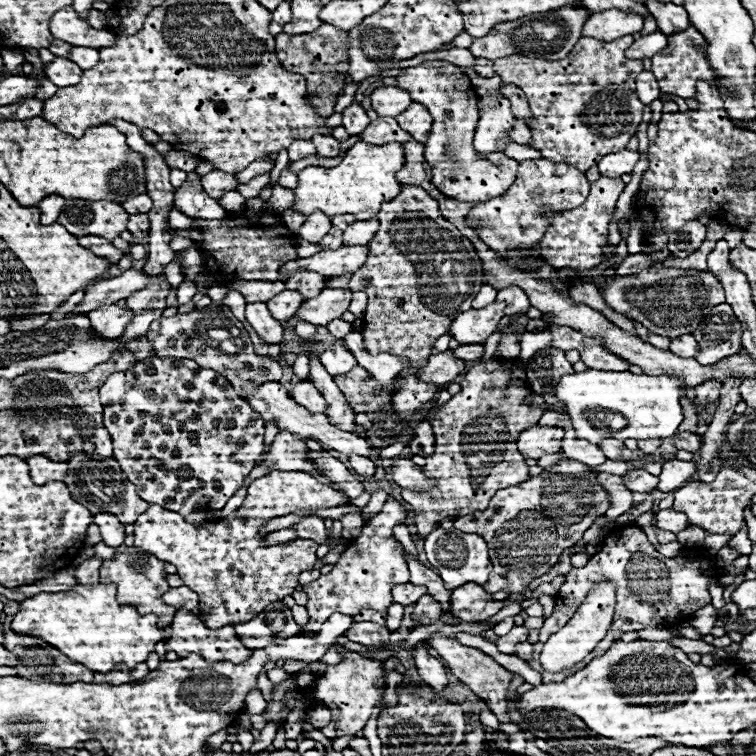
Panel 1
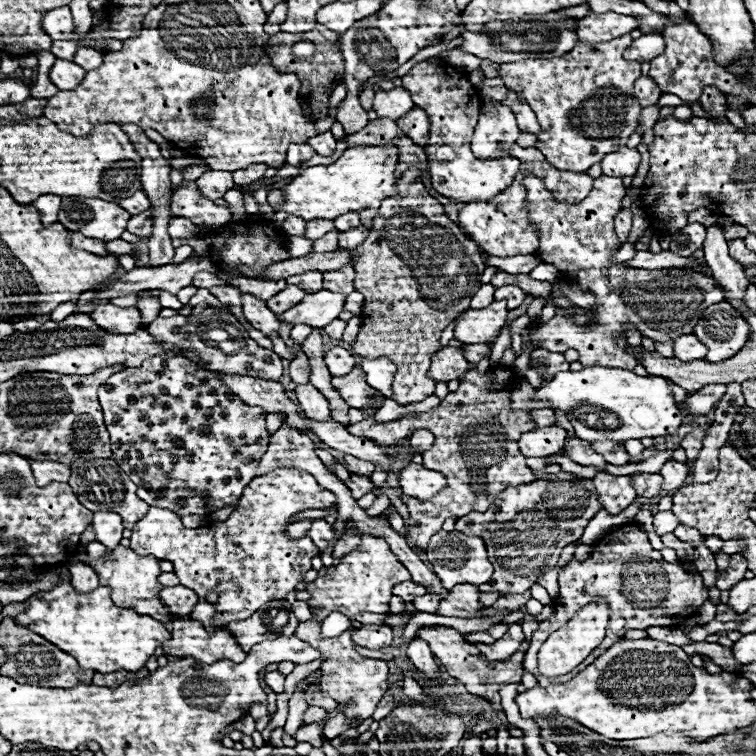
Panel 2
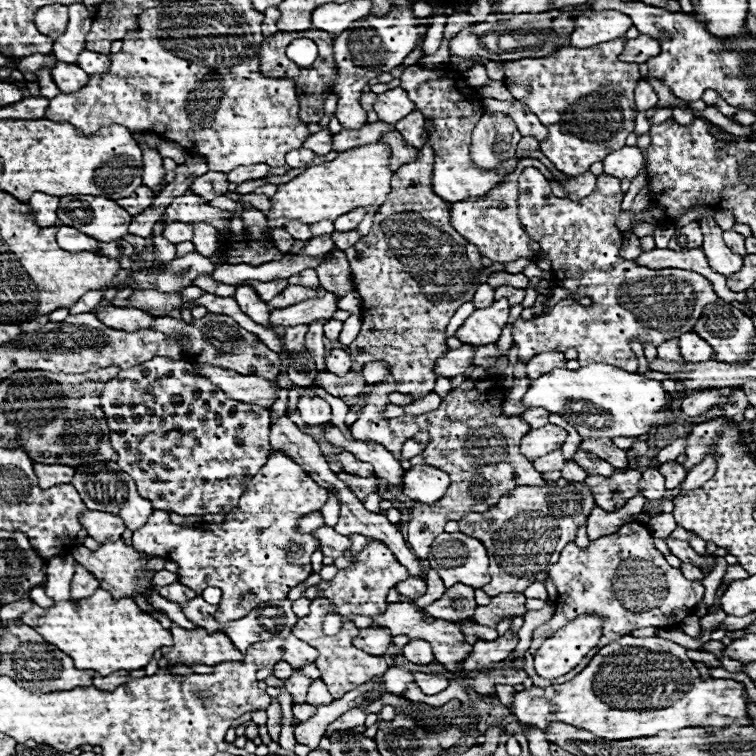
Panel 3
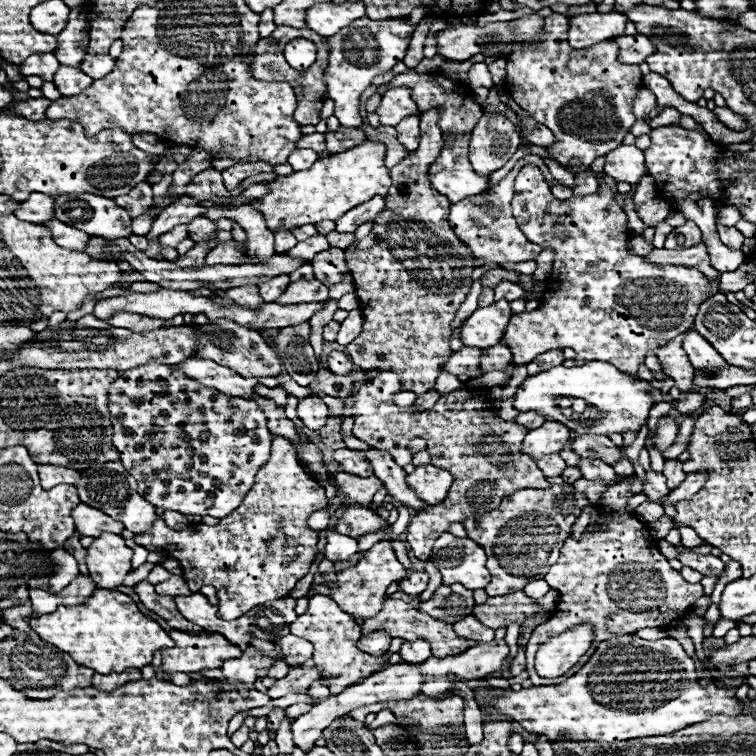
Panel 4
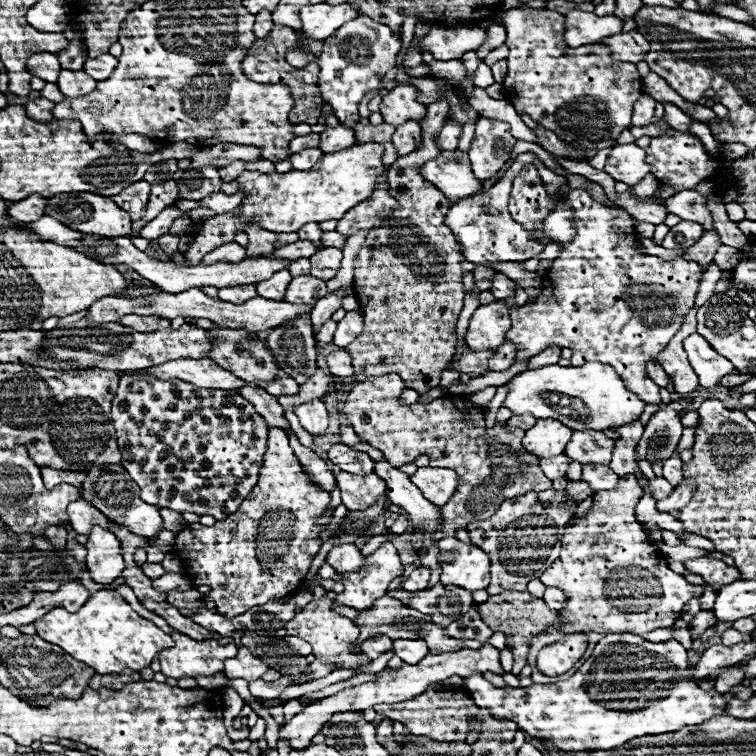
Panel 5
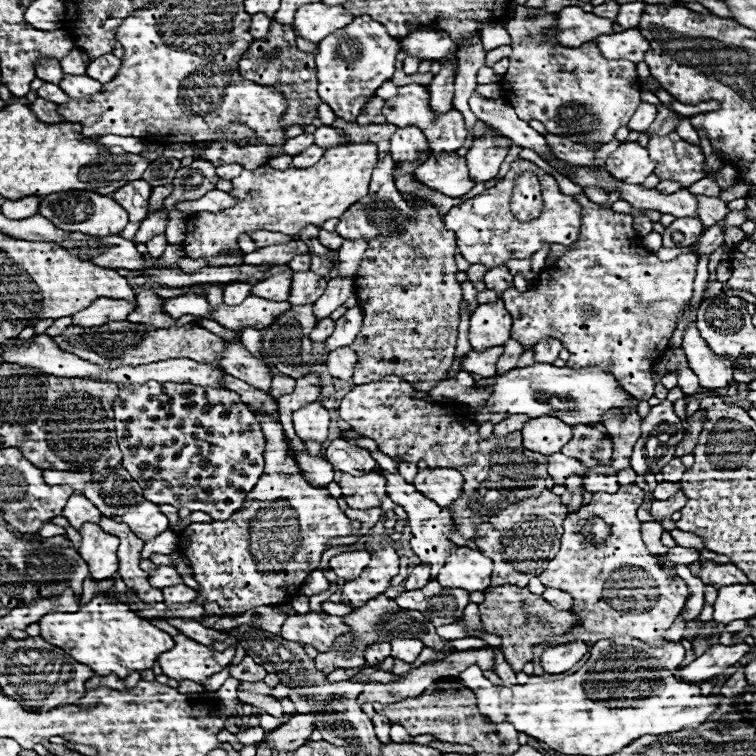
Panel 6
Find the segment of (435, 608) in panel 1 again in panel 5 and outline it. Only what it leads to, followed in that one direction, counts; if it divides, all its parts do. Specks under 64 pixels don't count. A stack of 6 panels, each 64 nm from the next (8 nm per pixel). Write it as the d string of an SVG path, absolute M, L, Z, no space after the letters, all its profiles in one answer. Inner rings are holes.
M376 462L376 474L380 474L380 478L386 480L386 496L390 498L390 502L404 508L404 512L408 514L414 530L422 530L422 552L420 552L422 566L428 566L432 570L440 568L440 560L438 560L440 550L438 550L438 540L434 538L434 534L438 532L438 526L442 524L442 512L440 512L440 508L434 506L432 502L428 502L420 494L420 490L416 490L416 486L412 486L410 478L404 472L400 472L398 468L390 466L388 462Z

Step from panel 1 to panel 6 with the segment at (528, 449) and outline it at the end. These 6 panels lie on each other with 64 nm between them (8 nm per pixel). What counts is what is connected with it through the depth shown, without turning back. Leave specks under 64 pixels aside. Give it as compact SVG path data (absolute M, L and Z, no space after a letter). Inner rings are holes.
M554 416L530 418L520 430L524 436L524 448L540 454L556 454L572 438L572 426Z

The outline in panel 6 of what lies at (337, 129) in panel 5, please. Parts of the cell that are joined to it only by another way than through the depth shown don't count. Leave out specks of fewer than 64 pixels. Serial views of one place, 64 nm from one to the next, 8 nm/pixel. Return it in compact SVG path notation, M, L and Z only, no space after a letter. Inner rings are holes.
M318 126L316 132L314 132L314 142L318 146L324 146L324 150L326 150L328 146L344 144L346 140L344 140L344 136L336 128L332 128L332 126Z

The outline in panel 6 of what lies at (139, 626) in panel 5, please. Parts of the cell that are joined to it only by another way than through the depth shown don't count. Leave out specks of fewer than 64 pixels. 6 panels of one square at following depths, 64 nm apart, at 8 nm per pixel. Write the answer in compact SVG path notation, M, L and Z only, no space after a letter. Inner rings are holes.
M102 594L80 606L78 612L50 612L42 616L38 624L40 636L46 642L64 648L66 654L70 654L80 664L90 666L100 676L118 674L120 678L126 678L132 672L150 670L156 658L174 646L170 634L136 616L128 604L112 604Z

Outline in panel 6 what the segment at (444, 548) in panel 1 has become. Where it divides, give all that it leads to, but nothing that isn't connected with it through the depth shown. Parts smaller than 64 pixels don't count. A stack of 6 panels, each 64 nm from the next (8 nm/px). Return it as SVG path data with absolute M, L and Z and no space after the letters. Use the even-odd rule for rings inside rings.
M456 548L452 558L440 570L436 580L446 588L462 588L468 592L484 592L490 586L492 560L480 550Z

